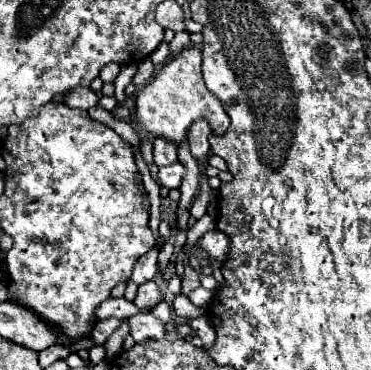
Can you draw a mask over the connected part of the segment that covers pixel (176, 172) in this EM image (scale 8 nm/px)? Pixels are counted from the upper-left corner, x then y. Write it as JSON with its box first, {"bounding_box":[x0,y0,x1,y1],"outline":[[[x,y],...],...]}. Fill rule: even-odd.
{"bounding_box":[157,161,185,189],"outline":[[[177,161],[175,165],[167,165],[167,167],[159,167],[157,171],[157,183],[165,189],[175,189],[181,185],[181,177],[185,173],[185,167]]]}

